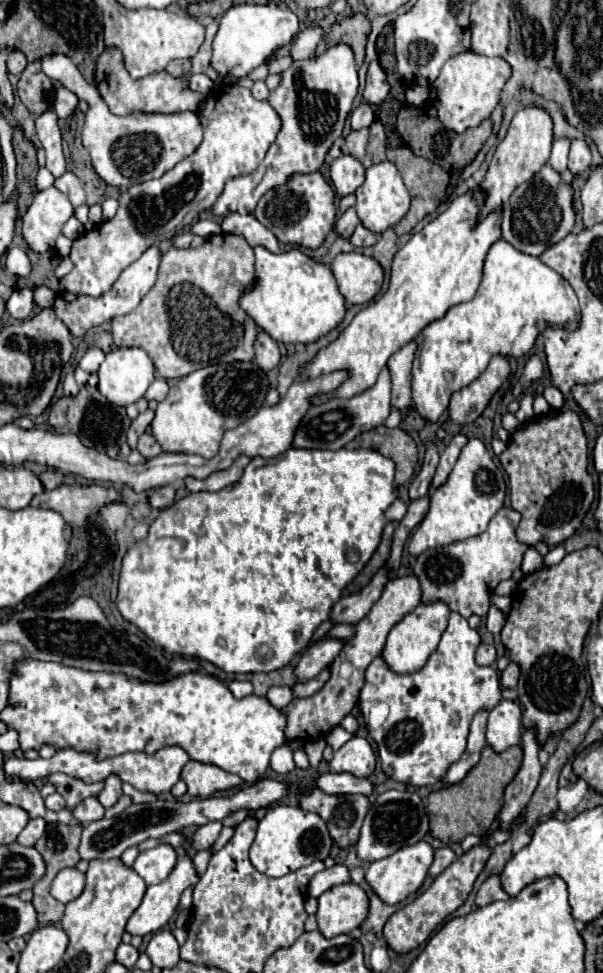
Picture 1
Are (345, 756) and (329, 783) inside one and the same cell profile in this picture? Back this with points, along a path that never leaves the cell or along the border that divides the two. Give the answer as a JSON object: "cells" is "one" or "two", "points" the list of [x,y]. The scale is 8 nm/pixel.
{"cells":"two","points":[[326,769],[331,772],[348,772],[349,774],[353,774],[353,776],[368,778]]}

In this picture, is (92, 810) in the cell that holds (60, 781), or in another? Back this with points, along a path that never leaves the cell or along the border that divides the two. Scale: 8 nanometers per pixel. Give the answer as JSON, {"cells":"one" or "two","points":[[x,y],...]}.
{"cells":"two","points":[[71,811],[75,806],[77,806],[77,804],[79,804],[79,802],[85,800],[85,798],[88,798],[89,796],[98,796]]}

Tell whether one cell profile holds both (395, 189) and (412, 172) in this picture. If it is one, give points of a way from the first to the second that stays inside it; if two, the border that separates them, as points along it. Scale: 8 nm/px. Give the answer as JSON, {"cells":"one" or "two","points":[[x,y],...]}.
{"cells":"two","points":[[387,160],[397,165],[410,194],[409,211],[394,227]]}

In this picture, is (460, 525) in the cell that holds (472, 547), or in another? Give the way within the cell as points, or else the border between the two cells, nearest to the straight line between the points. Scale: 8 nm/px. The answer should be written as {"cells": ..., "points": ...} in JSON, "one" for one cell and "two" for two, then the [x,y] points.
{"cells":"two","points":[[416,557],[431,548],[446,546],[457,540],[466,540],[467,538],[478,536],[487,529],[489,520],[504,506]]}

